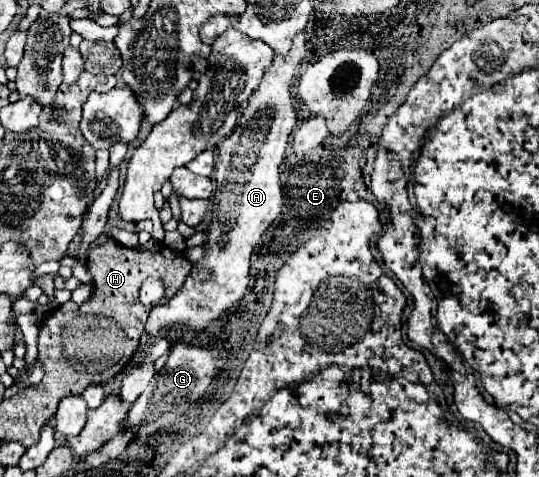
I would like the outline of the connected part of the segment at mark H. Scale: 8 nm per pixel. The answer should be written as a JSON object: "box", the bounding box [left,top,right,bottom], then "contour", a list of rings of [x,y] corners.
{"box":[87,239,191,313],"contour":[[[107,239],[103,245],[95,247],[89,253],[87,269],[93,275],[93,295],[91,297],[99,297],[99,301],[103,301],[103,305],[107,305],[111,313],[115,313],[115,309],[119,309],[119,301],[123,301],[123,305],[141,305],[139,285],[149,275],[161,277],[165,281],[165,299],[171,299],[175,291],[183,287],[187,273],[191,273],[191,263],[187,261],[183,253],[171,251],[169,247],[163,247],[163,245],[155,245],[153,249],[139,251],[139,249],[127,249],[119,245],[117,241]]]}

